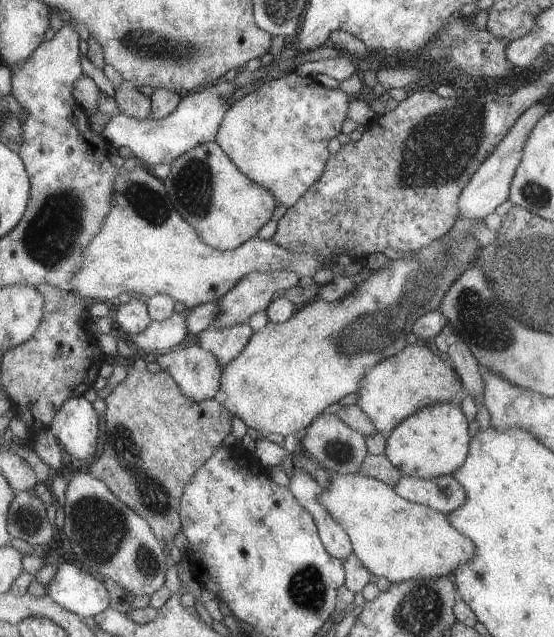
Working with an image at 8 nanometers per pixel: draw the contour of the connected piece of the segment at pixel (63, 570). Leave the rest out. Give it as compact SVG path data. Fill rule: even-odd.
M64 563L58 567L48 585L49 595L62 607L82 617L94 617L111 607L108 581L100 581L78 565Z

